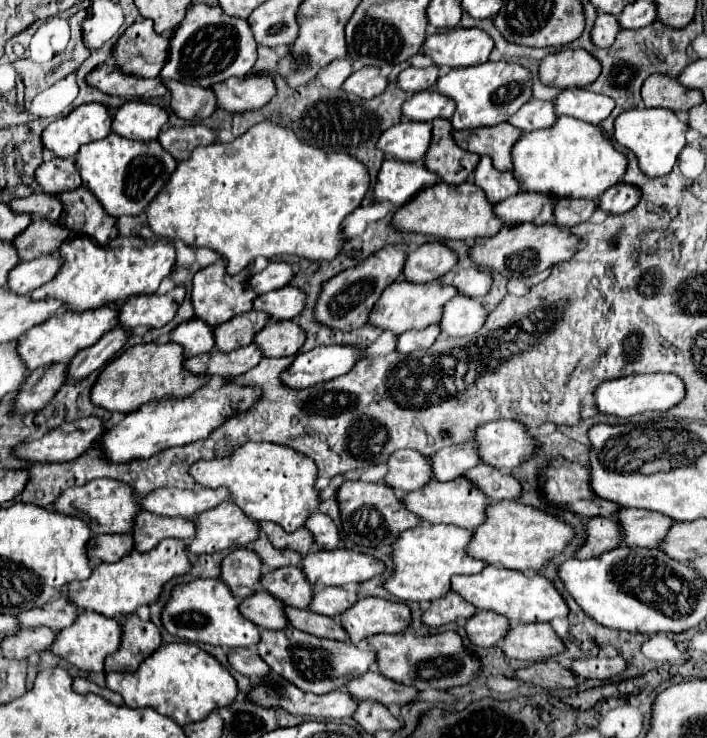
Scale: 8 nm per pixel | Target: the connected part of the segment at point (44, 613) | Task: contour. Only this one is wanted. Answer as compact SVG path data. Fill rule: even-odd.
M59 596L57 600L45 606L37 606L37 608L21 612L17 620L21 628L47 626L51 630L61 630L61 628L71 626L75 618L77 618L77 608L65 596Z

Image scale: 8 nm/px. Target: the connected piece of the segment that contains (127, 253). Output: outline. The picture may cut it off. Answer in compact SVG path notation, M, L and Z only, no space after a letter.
M77 236L65 240L59 248L63 266L61 272L39 290L31 292L33 300L43 298L59 298L71 310L83 312L91 308L101 308L111 302L123 302L129 296L139 294L153 294L161 280L171 274L175 266L175 244L169 240L155 240L147 244L141 236L117 236L113 242L101 246L91 242L87 236Z

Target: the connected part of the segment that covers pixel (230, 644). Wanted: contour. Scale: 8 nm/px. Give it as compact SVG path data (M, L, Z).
M197 578L185 584L177 584L161 612L161 622L171 636L183 638L193 644L213 644L223 648L253 648L259 642L259 628L245 620L239 612L239 602L233 598L229 588L217 580Z

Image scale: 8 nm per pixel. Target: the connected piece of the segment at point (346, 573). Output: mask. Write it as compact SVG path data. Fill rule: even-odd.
M319 550L301 560L301 570L311 586L345 586L351 582L365 582L383 574L381 560L355 550Z

